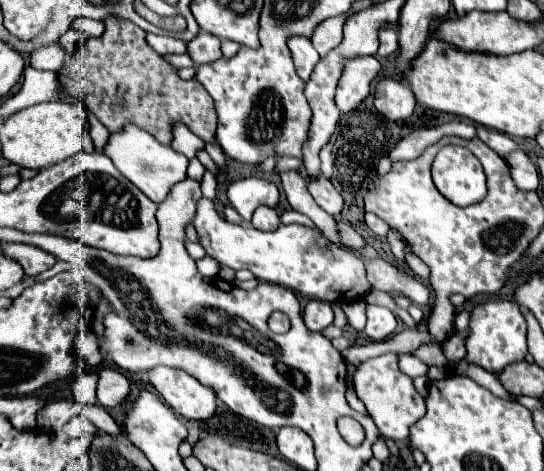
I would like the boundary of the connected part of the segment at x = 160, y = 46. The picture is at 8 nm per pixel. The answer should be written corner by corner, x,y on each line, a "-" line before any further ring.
148,35
148,45
154,47
154,51
158,55
168,55
168,53
186,53
186,43
180,39
172,39
172,37
158,37
158,35

